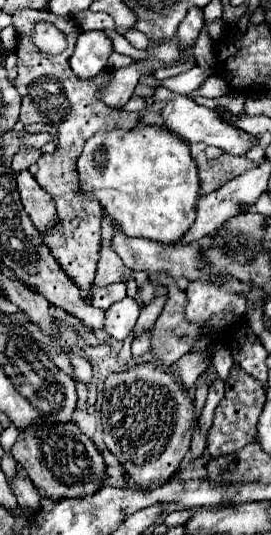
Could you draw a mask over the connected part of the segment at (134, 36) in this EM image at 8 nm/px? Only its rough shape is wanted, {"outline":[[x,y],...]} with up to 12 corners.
{"outline":[[129,29],[125,37],[133,47],[145,49],[147,35]]}

